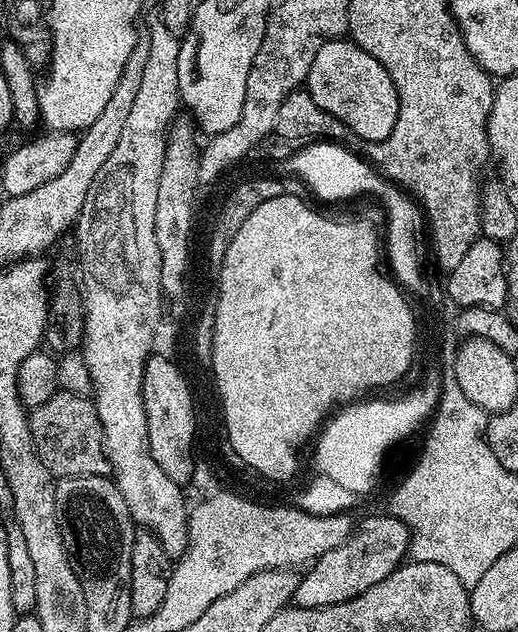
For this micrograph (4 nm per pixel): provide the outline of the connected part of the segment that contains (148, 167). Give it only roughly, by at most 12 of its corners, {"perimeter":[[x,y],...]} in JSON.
{"perimeter":[[154,20],[128,121],[78,214],[112,480],[171,559],[183,487],[142,399],[164,317],[156,192],[180,110],[179,35]]}

